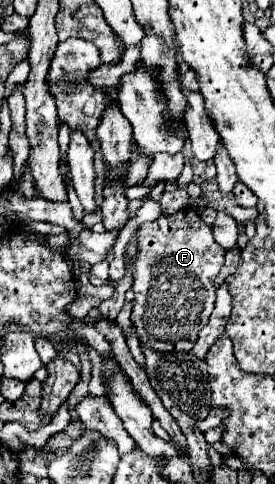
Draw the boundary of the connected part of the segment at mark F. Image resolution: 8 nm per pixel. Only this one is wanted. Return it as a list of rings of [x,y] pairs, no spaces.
[[[179,210],[171,216],[159,216],[155,222],[145,222],[139,230],[139,254],[133,260],[135,274],[133,274],[133,290],[135,290],[135,304],[131,312],[131,322],[135,332],[139,334],[141,344],[149,346],[155,352],[189,352],[201,326],[209,320],[215,302],[215,288],[213,278],[219,274],[225,258],[225,250],[213,242],[213,232],[207,224],[201,222],[197,212]]]

